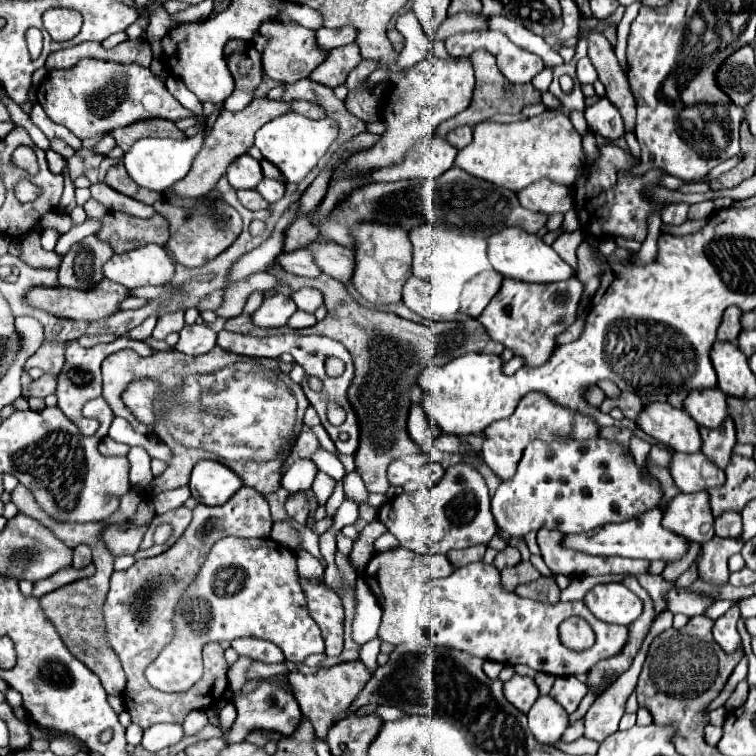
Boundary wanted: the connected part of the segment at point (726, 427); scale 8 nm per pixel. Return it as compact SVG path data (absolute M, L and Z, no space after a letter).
M727 418L719 428L709 430L709 428L701 428L703 434L703 454L715 462L721 470L727 466L727 462L733 456L733 448L737 444L737 436L735 436L735 424L731 418Z

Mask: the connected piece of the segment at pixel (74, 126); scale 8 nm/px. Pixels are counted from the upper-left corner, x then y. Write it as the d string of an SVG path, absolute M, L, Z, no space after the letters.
M85 58L69 70L51 70L37 90L39 104L43 106L47 118L55 124L67 126L77 138L95 138L115 128L129 126L139 120L165 118L177 122L181 118L197 118L191 110L183 108L157 80L149 68L139 64L115 64Z

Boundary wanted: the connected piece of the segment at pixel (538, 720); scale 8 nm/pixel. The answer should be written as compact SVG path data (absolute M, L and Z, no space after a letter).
M539 696L537 702L531 706L531 710L527 712L527 718L529 730L535 734L537 742L545 746L561 742L569 726L569 714L551 696Z

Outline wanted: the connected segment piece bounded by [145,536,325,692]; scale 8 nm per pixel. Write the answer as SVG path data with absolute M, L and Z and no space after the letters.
M221 538L213 544L199 576L181 596L175 610L175 638L157 656L155 662L145 670L151 686L163 692L183 692L189 690L203 676L201 646L207 642L231 642L241 636L263 638L275 642L287 660L303 662L311 654L321 654L325 650L323 636L315 620L307 612L307 600L297 576L297 556L293 550L277 544L271 538Z

